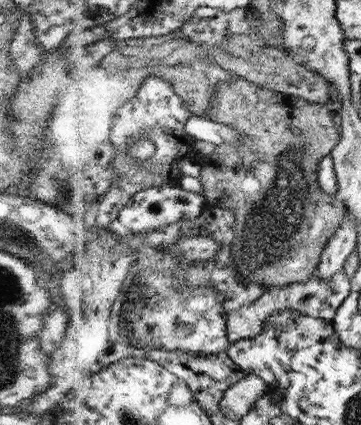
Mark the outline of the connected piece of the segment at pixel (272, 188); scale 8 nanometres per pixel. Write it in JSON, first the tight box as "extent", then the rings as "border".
{"extent":[201,74,344,287],"border":[[[232,74],[231,82],[216,83],[212,92],[212,105],[206,113],[212,121],[219,121],[241,131],[244,143],[238,148],[217,145],[216,153],[205,161],[201,176],[208,206],[231,209],[237,215],[235,240],[228,252],[233,255],[238,272],[248,280],[270,287],[286,287],[306,283],[314,278],[321,266],[325,246],[344,219],[344,209],[332,209],[334,201],[322,191],[320,183],[321,159],[328,156],[340,141],[330,112],[322,104],[309,99],[264,88],[258,83]]]}

